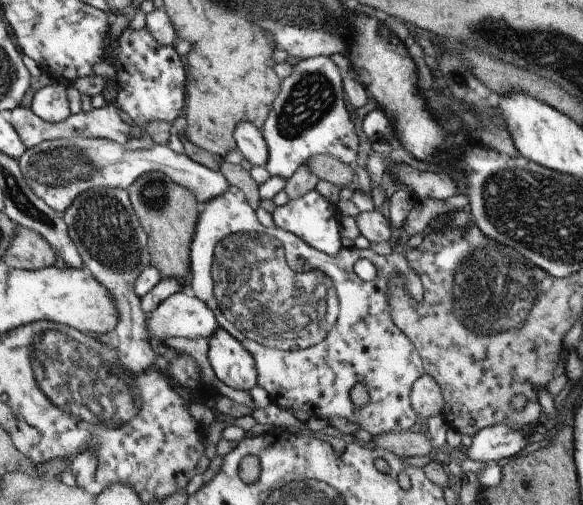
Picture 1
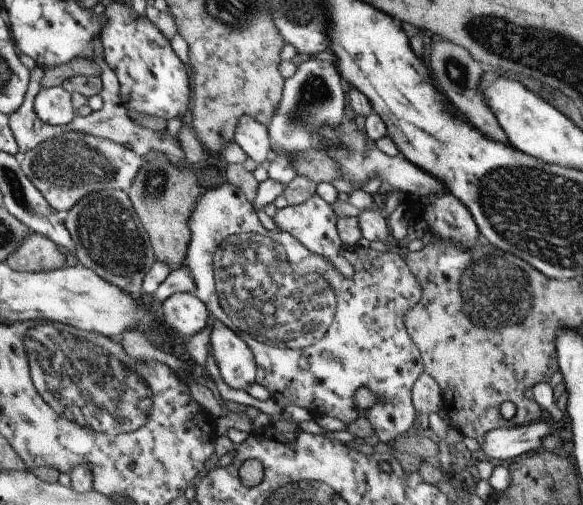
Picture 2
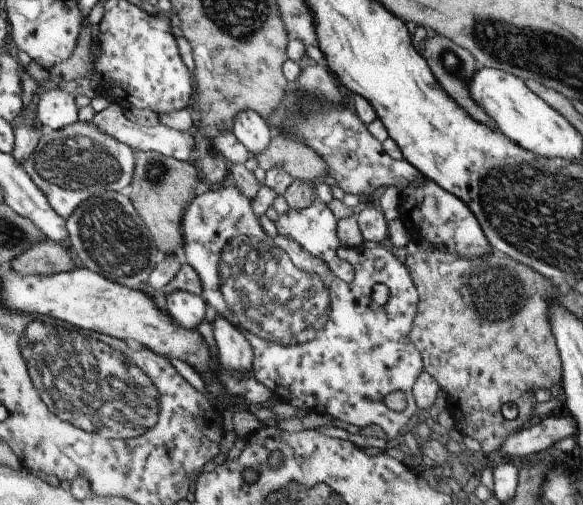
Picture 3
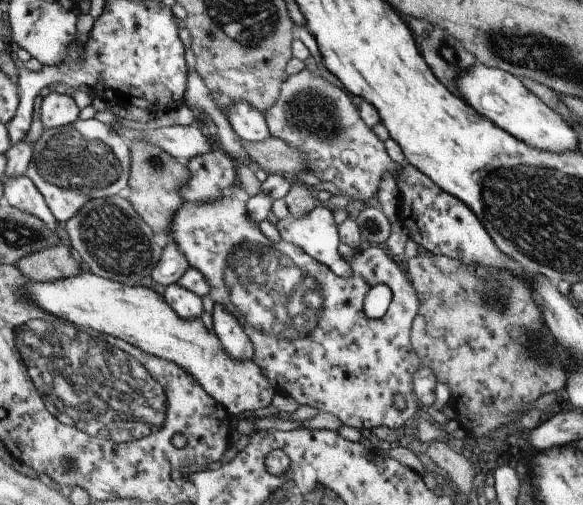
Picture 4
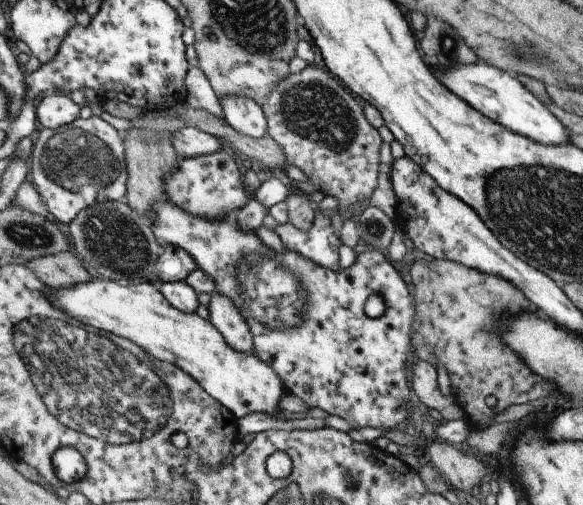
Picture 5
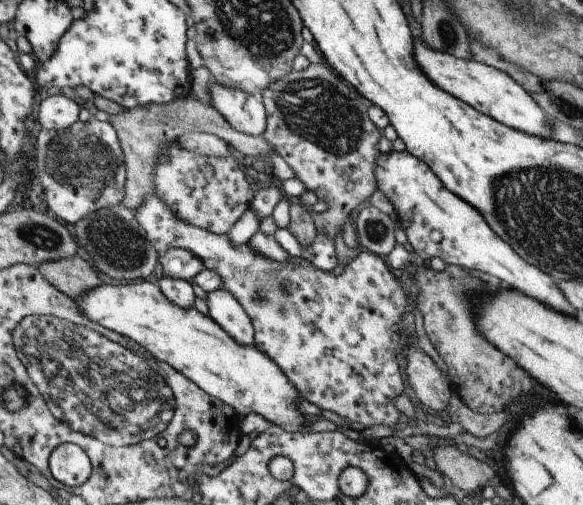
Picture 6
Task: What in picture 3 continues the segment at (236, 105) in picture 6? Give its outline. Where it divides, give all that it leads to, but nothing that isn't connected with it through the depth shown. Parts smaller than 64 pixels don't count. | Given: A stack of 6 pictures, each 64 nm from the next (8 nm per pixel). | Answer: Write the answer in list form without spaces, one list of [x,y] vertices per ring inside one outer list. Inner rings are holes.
[[[252,111],[238,112],[234,118],[232,133],[252,156],[262,154],[266,146],[269,146],[273,135],[267,122]]]

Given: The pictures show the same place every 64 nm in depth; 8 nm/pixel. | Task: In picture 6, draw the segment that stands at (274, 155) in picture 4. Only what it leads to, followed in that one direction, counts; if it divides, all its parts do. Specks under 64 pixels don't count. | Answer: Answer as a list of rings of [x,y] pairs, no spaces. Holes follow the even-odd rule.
[[[191,94],[164,104],[150,103],[132,109],[125,109],[120,114],[110,115],[110,125],[116,130],[119,144],[123,153],[123,164],[127,173],[125,192],[122,204],[131,210],[138,210],[142,202],[146,202],[148,194],[154,195],[154,168],[160,160],[160,154],[164,154],[174,140],[187,132],[200,132],[218,136],[224,142],[230,144],[235,154],[240,157],[254,156],[269,163],[269,159],[276,148],[266,138],[249,136],[234,130],[224,119],[224,116],[211,105],[204,103]]]

